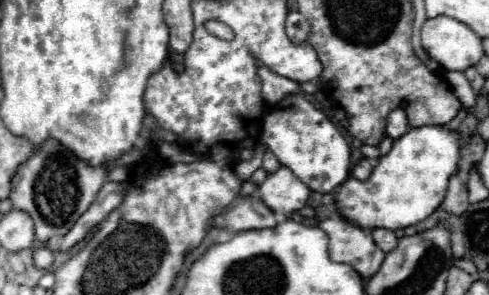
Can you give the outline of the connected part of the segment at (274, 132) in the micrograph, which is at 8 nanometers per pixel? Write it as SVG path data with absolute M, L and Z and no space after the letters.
M300 95L286 97L264 117L262 143L278 157L280 165L288 167L316 193L332 193L350 173L350 147L344 135L322 111Z

